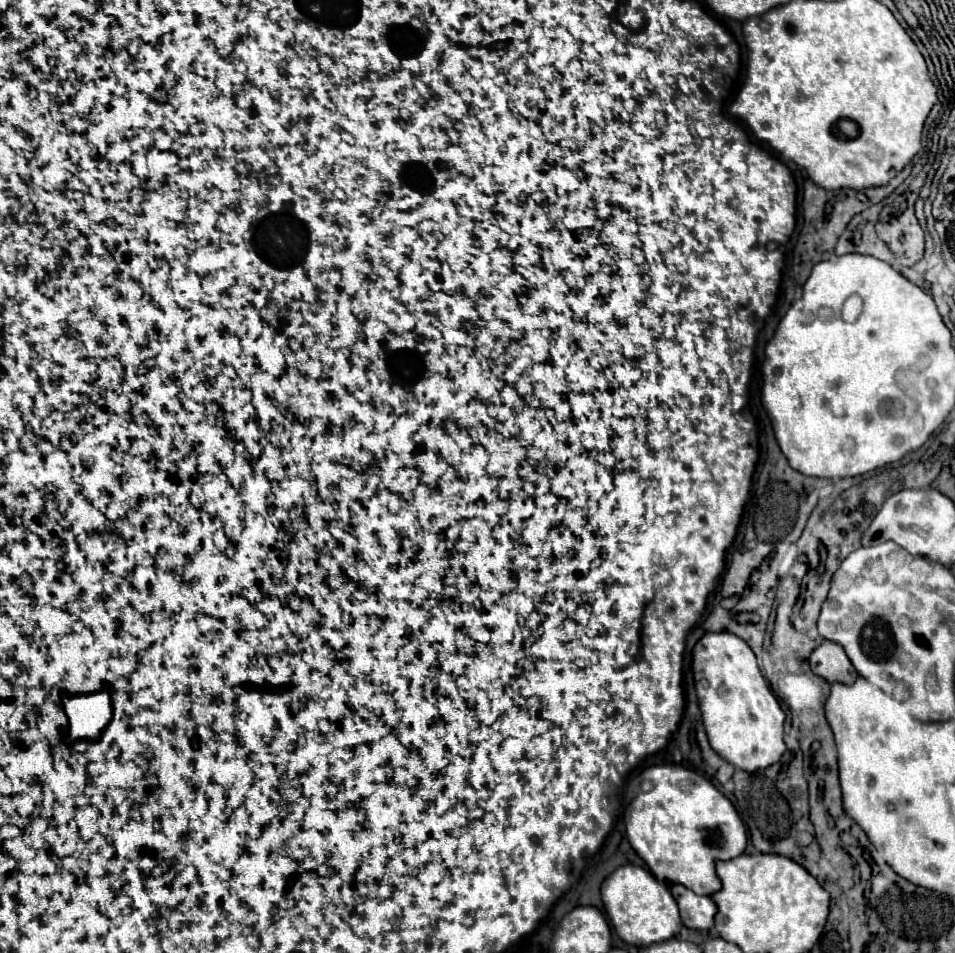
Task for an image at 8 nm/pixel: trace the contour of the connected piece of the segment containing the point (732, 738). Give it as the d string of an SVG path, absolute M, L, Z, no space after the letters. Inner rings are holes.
M707 632L693 648L693 678L695 678L695 690L699 698L703 726L707 730L711 748L721 758L727 758L727 762L745 772L755 772L759 768L767 768L779 762L781 754L787 750L783 742L785 712L781 710L769 684L765 682L757 666L755 654L745 640L741 640L731 632Z

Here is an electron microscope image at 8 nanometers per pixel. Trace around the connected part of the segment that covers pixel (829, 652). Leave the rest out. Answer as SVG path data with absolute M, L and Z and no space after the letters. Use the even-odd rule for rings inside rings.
M823 640L811 654L809 658L813 674L825 678L829 684L833 682L843 682L843 684L853 684L857 680L857 670L853 668L851 660L847 658L843 646L831 640Z

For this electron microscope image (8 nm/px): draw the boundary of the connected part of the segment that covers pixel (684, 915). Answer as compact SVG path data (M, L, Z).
M679 884L671 886L671 894L679 904L681 920L687 928L693 928L693 930L713 928L717 906L711 900L711 896L697 896L695 892L691 892Z

